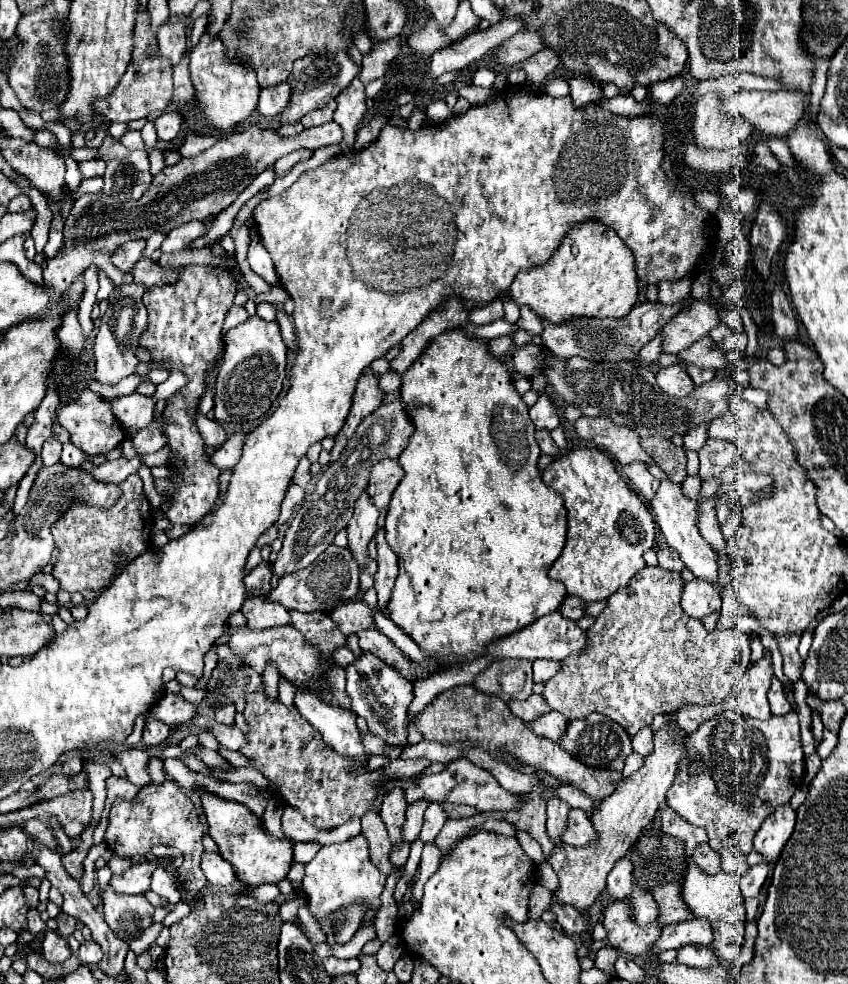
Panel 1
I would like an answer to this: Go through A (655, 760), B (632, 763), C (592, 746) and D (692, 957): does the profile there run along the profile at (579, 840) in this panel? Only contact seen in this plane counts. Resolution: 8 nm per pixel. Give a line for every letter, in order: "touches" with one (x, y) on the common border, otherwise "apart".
A: touches (590, 843)
B: apart
C: apart
D: apart

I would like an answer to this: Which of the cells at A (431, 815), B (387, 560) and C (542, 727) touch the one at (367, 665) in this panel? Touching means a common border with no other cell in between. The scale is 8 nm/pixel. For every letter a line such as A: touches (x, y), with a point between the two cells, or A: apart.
A: apart
B: apart
C: apart

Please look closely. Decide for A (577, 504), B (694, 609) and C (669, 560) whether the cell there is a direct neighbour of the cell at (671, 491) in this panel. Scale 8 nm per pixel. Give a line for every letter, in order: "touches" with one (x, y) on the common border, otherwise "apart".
A: touches (652, 513)
B: touches (708, 582)
C: touches (677, 553)

